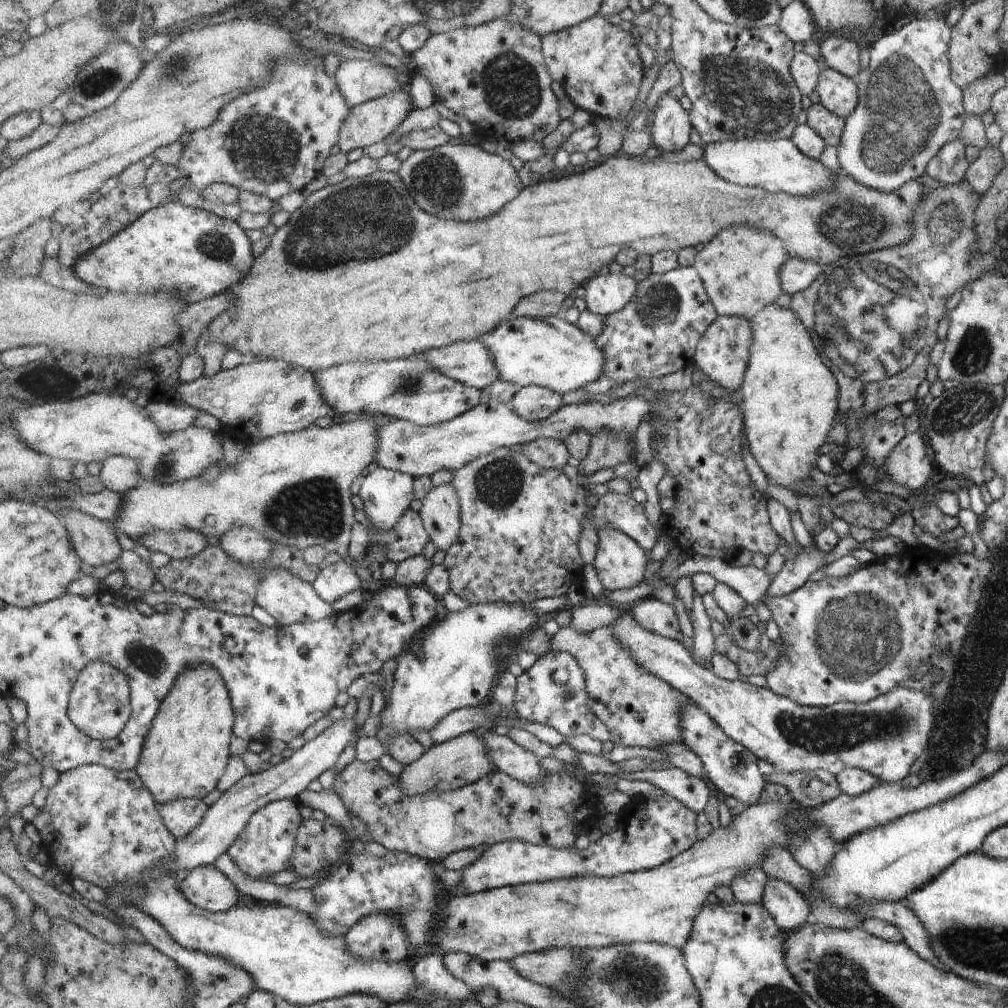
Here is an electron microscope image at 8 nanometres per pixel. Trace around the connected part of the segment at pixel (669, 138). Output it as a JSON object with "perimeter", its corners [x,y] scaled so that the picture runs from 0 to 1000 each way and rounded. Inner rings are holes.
{"perimeter":[[[658,92],[648,110],[646,132],[655,152],[676,151],[684,143],[684,110],[673,97]]]}

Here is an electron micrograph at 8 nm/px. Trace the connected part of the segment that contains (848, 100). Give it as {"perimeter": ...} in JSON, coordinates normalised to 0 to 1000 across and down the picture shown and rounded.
{"perimeter":[[[826,68],[813,70],[808,87],[812,102],[826,115],[840,117],[850,105],[851,87],[846,79]]]}

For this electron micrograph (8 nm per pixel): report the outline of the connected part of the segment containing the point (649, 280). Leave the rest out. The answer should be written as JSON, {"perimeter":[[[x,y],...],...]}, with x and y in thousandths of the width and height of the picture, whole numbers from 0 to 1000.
{"perimeter":[[[675,264],[659,273],[646,270],[642,276],[633,281],[633,291],[628,294],[628,298],[623,304],[597,315],[600,325],[591,335],[592,343],[598,347],[600,355],[603,357],[600,371],[596,375],[602,374],[612,381],[628,380],[629,377],[636,375],[656,374],[676,365],[688,364],[687,356],[689,355],[690,341],[712,314],[706,299],[698,289],[697,279],[688,265]]]}

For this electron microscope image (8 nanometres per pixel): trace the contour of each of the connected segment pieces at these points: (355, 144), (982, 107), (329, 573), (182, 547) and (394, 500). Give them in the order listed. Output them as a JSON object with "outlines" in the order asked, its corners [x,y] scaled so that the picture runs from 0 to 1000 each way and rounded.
{"outlines":[[[[399,86],[394,91],[388,91],[384,95],[376,95],[370,99],[361,101],[349,107],[345,111],[345,118],[337,129],[337,142],[335,145],[342,153],[354,149],[354,147],[364,147],[370,143],[380,141],[388,131],[392,131],[404,115],[410,111],[413,105],[410,104],[409,96],[405,93],[404,86]]],[[[979,71],[954,87],[954,105],[957,114],[972,116],[973,113],[979,111],[983,103],[983,95],[997,84],[998,79],[994,73]]],[[[340,557],[323,562],[311,578],[311,583],[322,597],[328,599],[342,589],[356,585],[358,576],[352,569],[352,563]]],[[[191,525],[176,526],[176,528],[150,528],[138,534],[135,539],[144,542],[151,550],[155,548],[167,550],[171,555],[191,554],[207,543],[207,536],[200,528]]],[[[371,462],[355,478],[353,488],[360,498],[360,506],[374,528],[390,528],[412,496],[412,473],[398,467]]]]}

